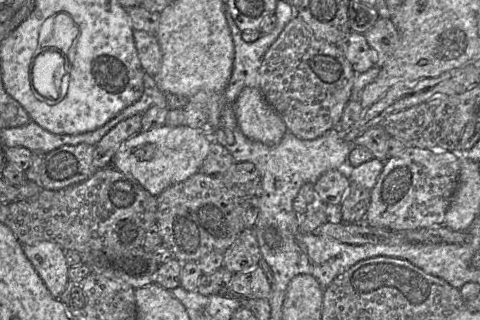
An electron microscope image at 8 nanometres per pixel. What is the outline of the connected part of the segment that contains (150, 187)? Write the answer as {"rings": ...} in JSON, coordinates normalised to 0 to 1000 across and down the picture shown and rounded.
{"rings":[[[344,388],[308,409],[292,409],[258,441],[238,481],[231,516],[277,553],[315,609],[329,613],[352,581],[415,538],[433,484],[440,441],[433,416],[421,403]]]}

